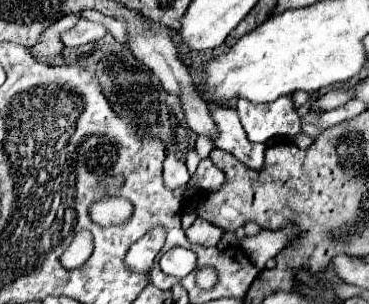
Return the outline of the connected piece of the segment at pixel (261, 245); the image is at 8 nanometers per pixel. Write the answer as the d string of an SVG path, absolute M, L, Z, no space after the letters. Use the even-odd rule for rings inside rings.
M285 226L285 230L261 230L255 240L245 236L241 240L241 248L247 252L249 260L257 266L257 270L263 270L267 260L275 258L289 242L293 242L293 238L297 238L295 226Z

